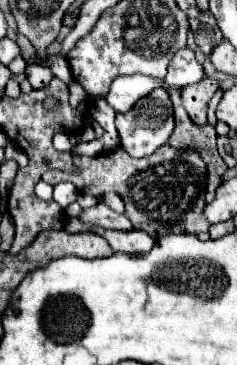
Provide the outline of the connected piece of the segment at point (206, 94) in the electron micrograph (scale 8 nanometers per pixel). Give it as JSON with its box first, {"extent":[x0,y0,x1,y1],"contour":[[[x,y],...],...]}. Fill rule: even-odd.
{"extent":[181,75,219,123],"contour":[[[205,75],[205,79],[201,79],[201,83],[193,83],[193,85],[181,89],[183,107],[187,109],[189,117],[195,123],[207,121],[207,105],[217,89],[219,89],[219,81],[209,75]]]}

